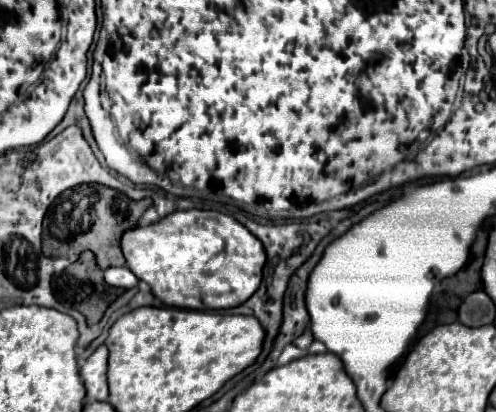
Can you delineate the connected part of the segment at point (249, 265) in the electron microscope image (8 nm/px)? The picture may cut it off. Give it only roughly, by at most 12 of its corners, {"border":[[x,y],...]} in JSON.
{"border":[[176,210],[122,234],[166,306],[234,308],[262,242],[232,216]]}

